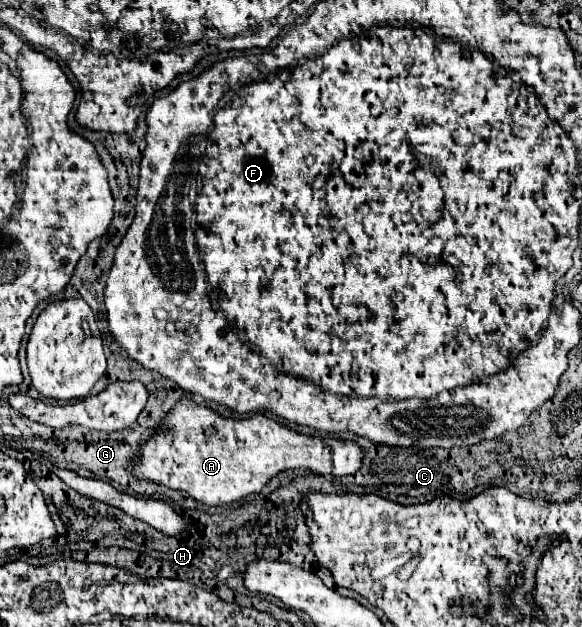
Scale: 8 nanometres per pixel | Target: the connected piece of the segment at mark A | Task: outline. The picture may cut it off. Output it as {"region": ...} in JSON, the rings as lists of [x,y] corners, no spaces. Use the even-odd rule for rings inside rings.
{"region":[[[182,398],[166,414],[160,428],[162,428],[162,432],[152,436],[144,444],[144,448],[140,452],[140,462],[136,462],[132,466],[132,474],[138,478],[150,478],[158,484],[166,484],[168,488],[174,488],[174,490],[184,490],[194,500],[198,500],[202,504],[212,504],[212,506],[230,504],[230,502],[236,502],[248,494],[256,494],[280,472],[304,468],[314,474],[346,476],[346,474],[354,474],[360,468],[360,460],[362,460],[362,450],[354,442],[342,442],[342,440],[334,440],[334,438],[326,438],[326,440],[306,438],[304,434],[292,432],[292,430],[280,426],[274,418],[268,418],[264,414],[254,414],[250,418],[222,418],[218,412],[214,412],[206,406],[194,404],[190,398]]]}

